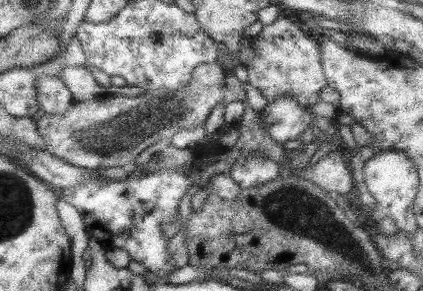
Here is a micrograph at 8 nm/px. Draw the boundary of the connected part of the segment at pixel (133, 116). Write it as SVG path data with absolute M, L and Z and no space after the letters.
M215 62L201 64L191 71L189 81L179 89L145 90L135 97L112 96L103 102L100 100L76 102L61 114L43 114L34 125L36 133L45 145L43 150L69 165L84 170L93 170L98 167L121 167L125 163L133 163L135 157L151 144L161 139L169 140L179 129L192 129L197 125L203 125L215 105L243 101L241 85L242 83L235 78L233 73L223 70L219 64Z

